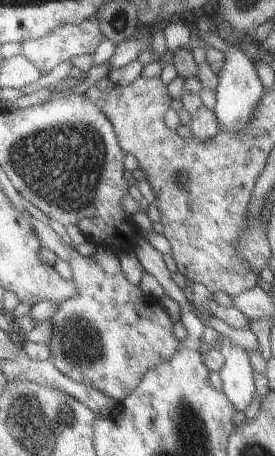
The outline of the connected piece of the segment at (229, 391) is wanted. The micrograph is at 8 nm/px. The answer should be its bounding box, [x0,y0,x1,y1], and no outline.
[217,343,254,412]

